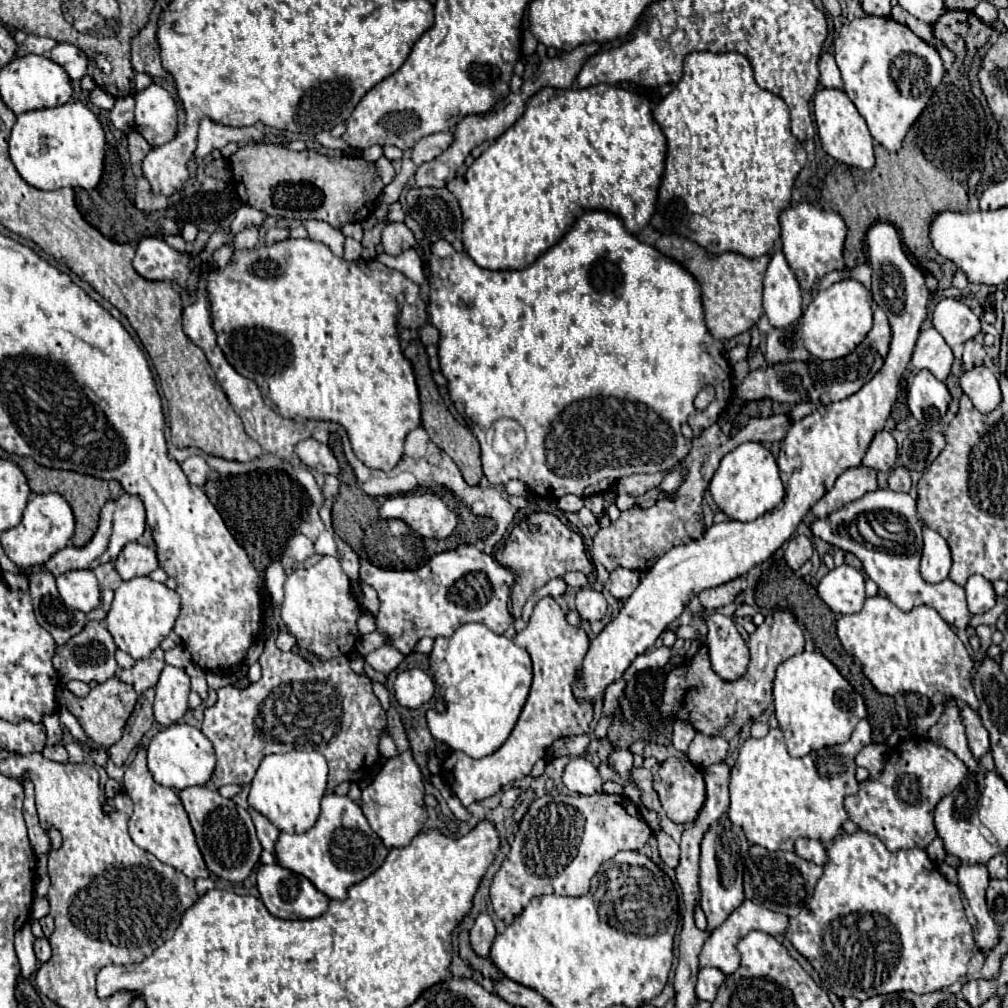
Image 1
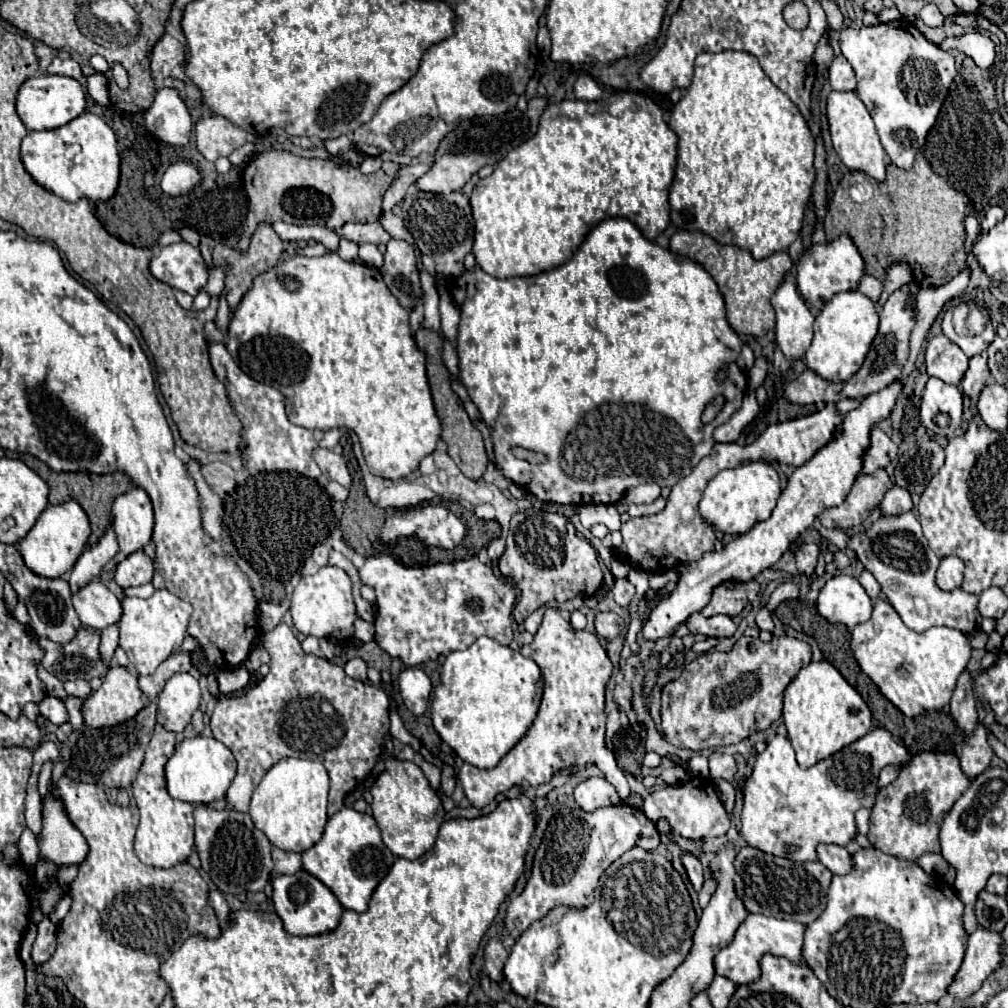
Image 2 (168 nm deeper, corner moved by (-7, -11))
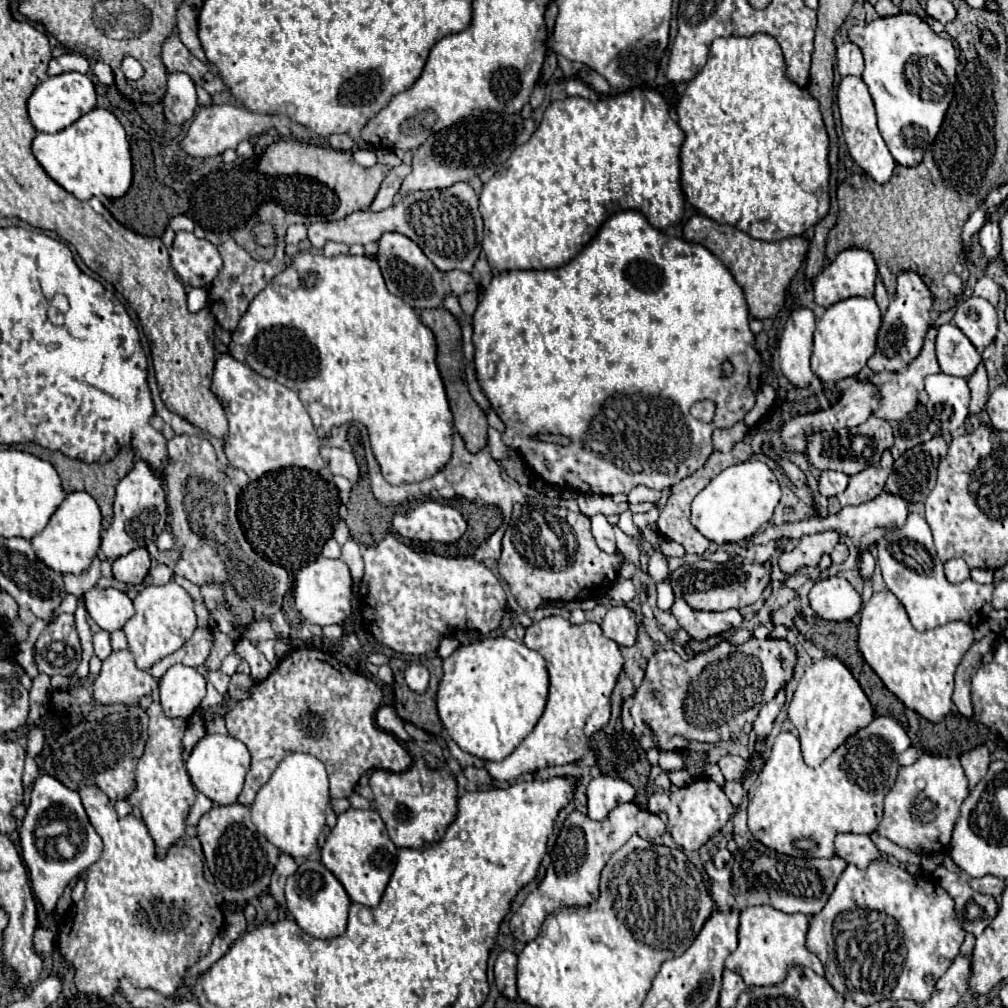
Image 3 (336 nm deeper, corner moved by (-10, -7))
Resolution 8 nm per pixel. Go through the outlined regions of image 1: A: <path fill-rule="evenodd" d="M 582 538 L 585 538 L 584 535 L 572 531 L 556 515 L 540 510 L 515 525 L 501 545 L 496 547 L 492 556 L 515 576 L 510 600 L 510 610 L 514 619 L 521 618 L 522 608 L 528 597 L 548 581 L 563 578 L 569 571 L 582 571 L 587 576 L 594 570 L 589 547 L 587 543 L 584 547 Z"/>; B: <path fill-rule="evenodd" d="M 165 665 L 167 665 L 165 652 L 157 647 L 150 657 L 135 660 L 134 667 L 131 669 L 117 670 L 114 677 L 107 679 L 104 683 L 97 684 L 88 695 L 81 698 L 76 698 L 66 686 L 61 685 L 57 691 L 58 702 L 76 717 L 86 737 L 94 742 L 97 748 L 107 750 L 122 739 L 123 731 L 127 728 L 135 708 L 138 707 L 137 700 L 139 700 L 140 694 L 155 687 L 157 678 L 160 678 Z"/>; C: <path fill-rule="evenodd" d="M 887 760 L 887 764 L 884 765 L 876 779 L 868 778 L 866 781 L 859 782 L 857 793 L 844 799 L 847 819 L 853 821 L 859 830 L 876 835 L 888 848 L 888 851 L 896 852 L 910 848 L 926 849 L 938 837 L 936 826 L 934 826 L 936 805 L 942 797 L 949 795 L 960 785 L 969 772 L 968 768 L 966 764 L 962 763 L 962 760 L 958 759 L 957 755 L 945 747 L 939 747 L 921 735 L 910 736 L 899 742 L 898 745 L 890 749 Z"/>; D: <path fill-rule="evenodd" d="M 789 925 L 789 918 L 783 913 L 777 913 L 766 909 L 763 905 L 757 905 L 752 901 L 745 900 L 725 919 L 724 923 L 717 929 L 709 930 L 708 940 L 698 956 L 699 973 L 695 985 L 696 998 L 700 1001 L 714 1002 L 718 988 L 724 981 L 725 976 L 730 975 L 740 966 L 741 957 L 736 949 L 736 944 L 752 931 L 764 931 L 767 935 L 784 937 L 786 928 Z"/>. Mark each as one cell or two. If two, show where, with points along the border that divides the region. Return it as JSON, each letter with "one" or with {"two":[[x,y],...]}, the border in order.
{"A":"one","B":{"two":[[115,675],[119,680],[127,683],[139,695]]},"C":"one","D":{"two":[[701,968],[709,965],[715,966],[725,975]]}}

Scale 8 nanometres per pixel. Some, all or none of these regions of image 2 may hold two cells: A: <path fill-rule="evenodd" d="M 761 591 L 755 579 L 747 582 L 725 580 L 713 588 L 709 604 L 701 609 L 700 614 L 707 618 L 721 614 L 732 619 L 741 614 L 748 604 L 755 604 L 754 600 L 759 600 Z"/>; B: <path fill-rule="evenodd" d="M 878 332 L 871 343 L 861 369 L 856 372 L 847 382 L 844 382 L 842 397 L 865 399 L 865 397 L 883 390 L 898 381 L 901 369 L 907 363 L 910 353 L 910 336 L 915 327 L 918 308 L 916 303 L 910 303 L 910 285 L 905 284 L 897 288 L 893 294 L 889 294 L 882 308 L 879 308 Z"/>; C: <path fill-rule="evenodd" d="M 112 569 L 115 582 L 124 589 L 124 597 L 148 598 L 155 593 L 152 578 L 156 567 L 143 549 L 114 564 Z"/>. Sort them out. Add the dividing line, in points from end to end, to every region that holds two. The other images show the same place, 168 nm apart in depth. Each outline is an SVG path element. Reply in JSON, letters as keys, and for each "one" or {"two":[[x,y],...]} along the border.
{"A":"one","B":"one","C":{"two":[[151,582],[137,586],[124,589]]}}

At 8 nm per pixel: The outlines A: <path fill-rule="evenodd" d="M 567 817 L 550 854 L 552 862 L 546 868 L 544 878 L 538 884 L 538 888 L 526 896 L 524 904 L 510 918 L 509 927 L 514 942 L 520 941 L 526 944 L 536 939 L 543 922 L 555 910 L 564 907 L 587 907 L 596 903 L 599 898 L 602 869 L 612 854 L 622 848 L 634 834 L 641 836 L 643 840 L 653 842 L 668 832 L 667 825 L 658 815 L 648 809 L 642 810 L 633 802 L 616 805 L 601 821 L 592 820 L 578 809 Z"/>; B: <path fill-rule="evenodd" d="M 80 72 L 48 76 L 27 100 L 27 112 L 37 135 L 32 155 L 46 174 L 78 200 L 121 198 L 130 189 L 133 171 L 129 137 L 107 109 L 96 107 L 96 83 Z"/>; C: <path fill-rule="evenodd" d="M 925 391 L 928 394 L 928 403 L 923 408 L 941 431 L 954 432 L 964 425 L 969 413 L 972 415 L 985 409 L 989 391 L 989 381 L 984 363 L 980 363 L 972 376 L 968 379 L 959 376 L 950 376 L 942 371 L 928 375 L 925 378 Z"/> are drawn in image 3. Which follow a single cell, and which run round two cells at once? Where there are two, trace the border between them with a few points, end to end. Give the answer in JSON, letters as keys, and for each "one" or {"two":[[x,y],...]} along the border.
{"A":"one","B":{"two":[[95,107],[58,131],[53,133],[37,133]]},"C":{"two":[[967,379],[966,383],[970,392],[969,412]]}}

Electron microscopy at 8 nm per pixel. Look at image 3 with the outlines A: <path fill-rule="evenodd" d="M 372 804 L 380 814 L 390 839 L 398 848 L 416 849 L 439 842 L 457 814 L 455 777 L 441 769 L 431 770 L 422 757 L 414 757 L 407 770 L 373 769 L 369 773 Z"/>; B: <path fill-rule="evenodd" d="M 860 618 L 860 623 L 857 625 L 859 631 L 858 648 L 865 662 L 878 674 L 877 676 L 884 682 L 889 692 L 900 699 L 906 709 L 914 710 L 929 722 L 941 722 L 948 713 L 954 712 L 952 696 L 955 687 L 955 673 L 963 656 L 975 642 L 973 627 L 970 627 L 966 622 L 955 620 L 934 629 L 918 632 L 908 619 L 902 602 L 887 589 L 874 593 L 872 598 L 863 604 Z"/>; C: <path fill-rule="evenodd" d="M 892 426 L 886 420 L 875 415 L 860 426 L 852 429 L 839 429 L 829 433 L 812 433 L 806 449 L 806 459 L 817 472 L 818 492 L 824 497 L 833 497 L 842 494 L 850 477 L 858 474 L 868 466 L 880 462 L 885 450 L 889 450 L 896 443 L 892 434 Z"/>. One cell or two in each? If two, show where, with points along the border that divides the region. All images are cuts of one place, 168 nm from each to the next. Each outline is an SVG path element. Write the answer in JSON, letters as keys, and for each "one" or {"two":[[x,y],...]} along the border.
{"A":"one","B":"one","C":{"two":[[817,472],[828,468],[841,470],[851,476]]}}

